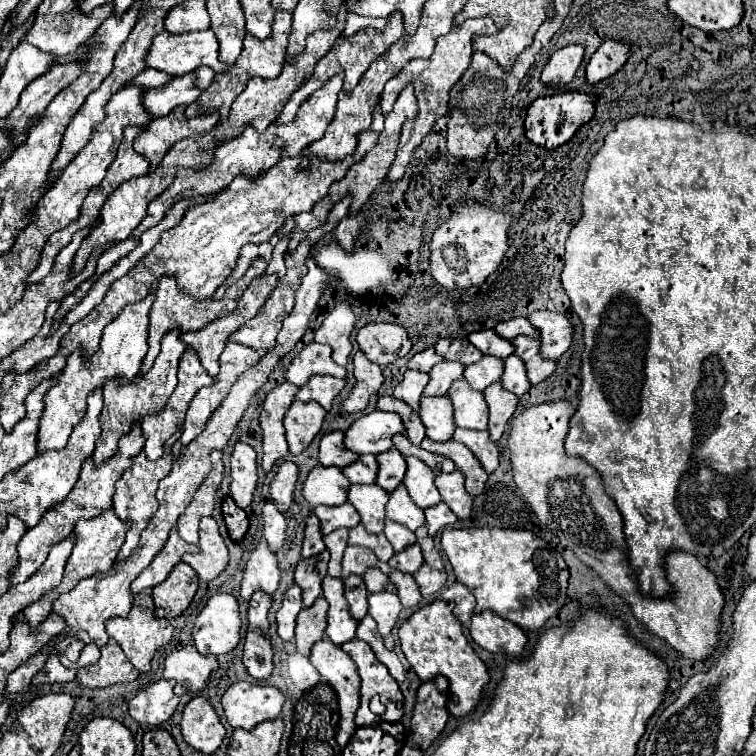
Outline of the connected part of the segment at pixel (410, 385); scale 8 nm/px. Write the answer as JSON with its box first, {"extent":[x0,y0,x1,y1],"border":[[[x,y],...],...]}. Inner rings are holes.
{"extent":[392,371,428,411],"border":[[[406,371],[404,373],[404,379],[396,385],[396,391],[392,393],[396,399],[408,403],[414,411],[418,409],[418,403],[420,403],[420,397],[422,397],[422,391],[426,387],[426,381],[428,381],[428,373],[422,373],[422,371]]]}

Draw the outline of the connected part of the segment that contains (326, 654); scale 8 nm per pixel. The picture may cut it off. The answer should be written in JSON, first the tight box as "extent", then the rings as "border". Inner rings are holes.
{"extent":[310,637,360,747],"border":[[[324,637],[322,641],[318,641],[314,647],[312,647],[312,655],[310,655],[310,663],[318,669],[318,673],[322,675],[322,681],[328,683],[336,697],[338,697],[338,707],[340,707],[340,727],[338,727],[338,737],[336,737],[336,743],[340,747],[346,747],[352,733],[356,731],[356,725],[354,725],[354,715],[356,715],[356,709],[358,709],[358,703],[360,703],[360,677],[358,677],[358,671],[356,671],[356,665],[354,661],[350,659],[348,653],[342,651],[342,647],[334,645],[328,637]]]}

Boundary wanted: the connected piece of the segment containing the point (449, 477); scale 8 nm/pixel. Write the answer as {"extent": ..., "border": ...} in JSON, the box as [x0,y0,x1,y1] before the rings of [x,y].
{"extent":[436,471,472,519],"border":[[[458,471],[440,473],[436,477],[436,487],[442,495],[442,501],[456,513],[458,519],[470,517],[472,511],[472,497],[464,489],[464,477]]]}

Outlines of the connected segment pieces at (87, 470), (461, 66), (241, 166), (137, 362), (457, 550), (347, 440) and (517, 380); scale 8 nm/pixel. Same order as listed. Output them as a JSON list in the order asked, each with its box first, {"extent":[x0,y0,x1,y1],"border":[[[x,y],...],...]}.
[{"extent":[10,425,144,585],"border":[[[134,425],[134,429],[130,429],[130,433],[126,437],[122,437],[122,441],[118,441],[118,449],[116,449],[114,457],[110,457],[110,461],[104,461],[100,467],[94,467],[92,457],[84,459],[80,477],[78,477],[76,485],[72,487],[72,491],[66,495],[66,501],[60,501],[58,505],[54,505],[54,509],[50,509],[50,513],[46,513],[46,517],[42,517],[42,521],[36,527],[28,529],[26,535],[22,537],[22,541],[18,543],[18,555],[20,555],[20,559],[18,559],[18,567],[12,571],[12,577],[10,577],[12,585],[22,583],[28,577],[32,577],[36,573],[36,569],[46,561],[48,551],[58,541],[62,541],[66,535],[72,533],[74,523],[78,519],[96,517],[98,513],[102,513],[102,509],[110,509],[112,495],[114,495],[114,483],[130,467],[130,459],[142,451],[142,445],[144,445],[142,429],[140,429],[140,425]]]},{"extent":[382,17,498,183],"border":[[[480,17],[480,19],[466,19],[462,25],[454,25],[452,31],[448,35],[442,35],[438,37],[436,41],[436,49],[432,53],[430,59],[414,59],[414,61],[408,61],[406,67],[402,67],[402,71],[398,75],[394,75],[384,91],[382,91],[382,111],[384,115],[392,109],[394,101],[398,99],[400,91],[404,89],[406,83],[414,83],[416,87],[416,99],[418,99],[418,119],[414,121],[406,121],[404,127],[402,127],[402,137],[400,137],[400,145],[398,145],[398,151],[396,151],[396,161],[394,165],[390,167],[390,173],[388,173],[388,183],[400,179],[406,171],[406,165],[410,163],[412,159],[412,153],[414,149],[422,143],[422,139],[430,133],[432,125],[446,115],[448,111],[448,95],[450,95],[450,89],[458,83],[458,79],[462,77],[462,73],[470,67],[470,61],[472,61],[472,39],[476,35],[494,35],[498,31],[498,27],[494,25],[492,17]]]},{"extent":[56,123,282,319],"border":[[[272,123],[272,125],[270,125],[266,131],[262,131],[262,133],[258,133],[256,129],[246,127],[246,131],[244,131],[240,137],[230,139],[230,141],[226,141],[226,143],[220,143],[220,145],[216,147],[216,151],[214,151],[214,159],[212,159],[210,167],[204,167],[202,171],[194,171],[194,169],[178,169],[174,183],[172,183],[172,185],[170,185],[158,199],[152,201],[152,205],[148,207],[148,215],[146,215],[146,217],[142,219],[142,223],[134,229],[134,233],[132,233],[126,241],[120,241],[118,245],[114,245],[114,247],[110,247],[108,251],[104,251],[104,253],[98,257],[96,273],[94,273],[90,279],[86,279],[74,293],[70,293],[70,297],[64,297],[64,299],[62,299],[62,305],[60,305],[60,309],[58,309],[56,319],[62,319],[64,311],[68,311],[72,305],[76,305],[76,303],[88,293],[88,289],[96,283],[96,279],[98,279],[104,271],[112,269],[116,261],[120,261],[122,257],[126,257],[126,255],[140,243],[140,235],[142,235],[144,231],[148,231],[150,227],[158,225],[158,223],[164,219],[164,213],[166,213],[176,201],[186,199],[186,197],[194,197],[194,195],[212,195],[212,193],[216,193],[216,191],[226,189],[226,187],[232,183],[232,179],[238,177],[238,175],[258,177],[266,167],[276,165],[276,161],[280,159],[280,147],[282,147],[282,139],[278,137],[276,129],[278,129],[278,123]]]},{"extent":[38,281,158,451],"border":[[[154,281],[154,285],[150,287],[150,293],[136,303],[126,305],[120,313],[118,319],[110,321],[104,331],[102,331],[102,339],[100,339],[100,349],[90,355],[90,359],[84,359],[84,349],[76,349],[70,357],[68,363],[62,371],[62,377],[58,381],[58,385],[54,385],[46,397],[46,409],[40,421],[40,433],[38,433],[38,451],[46,451],[46,449],[62,449],[72,433],[72,427],[78,425],[86,413],[86,397],[102,387],[108,379],[112,377],[122,377],[132,381],[136,377],[136,373],[142,367],[142,359],[148,351],[148,311],[154,303],[154,289],[158,289],[158,281]]]},{"extent":[440,527,568,631],"border":[[[496,527],[444,529],[440,543],[456,579],[476,597],[474,613],[490,609],[524,631],[534,631],[540,629],[566,601],[568,567],[562,555],[550,549],[548,543],[532,531]]]},{"extent":[344,411,404,455],"border":[[[374,411],[368,415],[362,415],[356,419],[350,429],[344,433],[344,445],[362,455],[362,453],[372,453],[380,455],[388,449],[392,449],[392,437],[396,433],[404,433],[402,419],[396,413],[384,413],[384,411]]]},{"extent":[500,355,530,397],"border":[[[516,355],[506,357],[506,361],[504,361],[504,375],[502,375],[500,383],[502,383],[502,387],[506,391],[514,393],[516,397],[522,397],[530,389],[528,377],[526,377],[526,367],[524,367],[520,357],[516,357]]]}]

